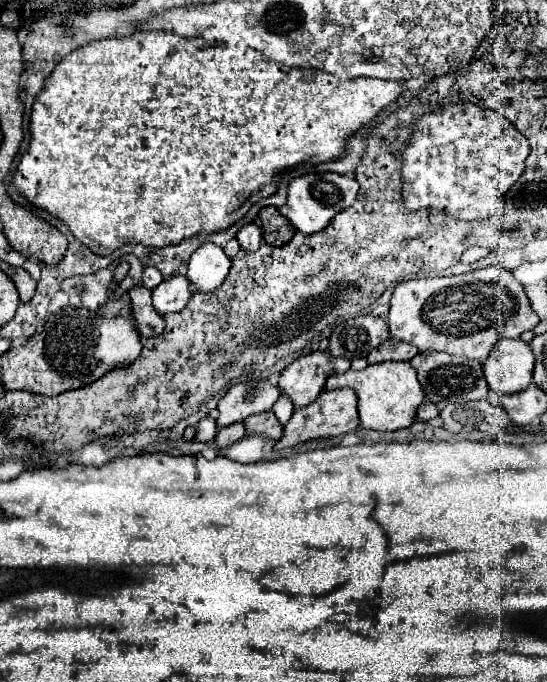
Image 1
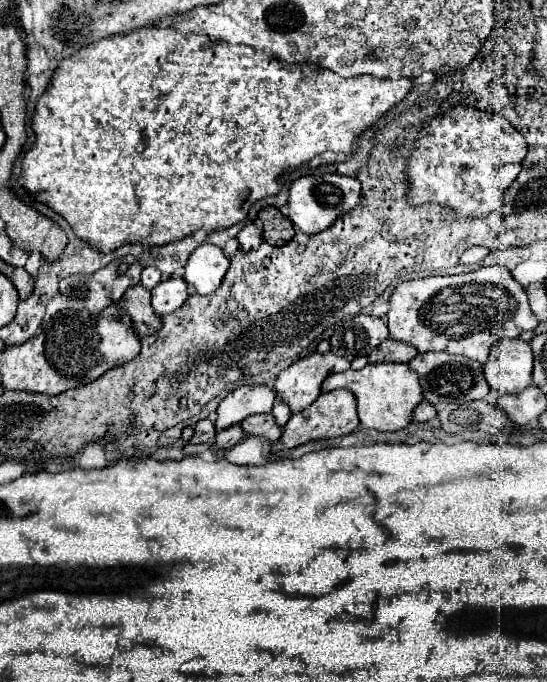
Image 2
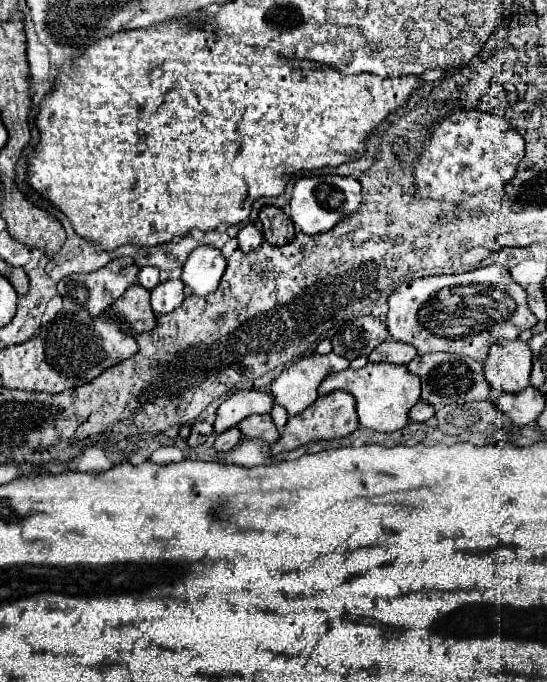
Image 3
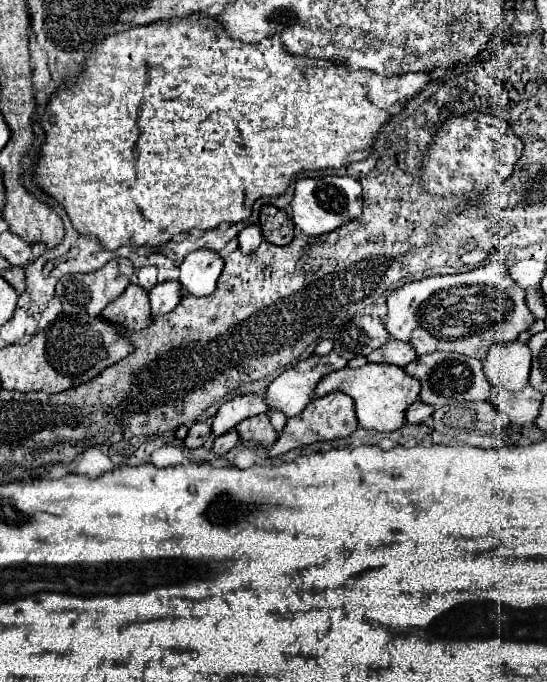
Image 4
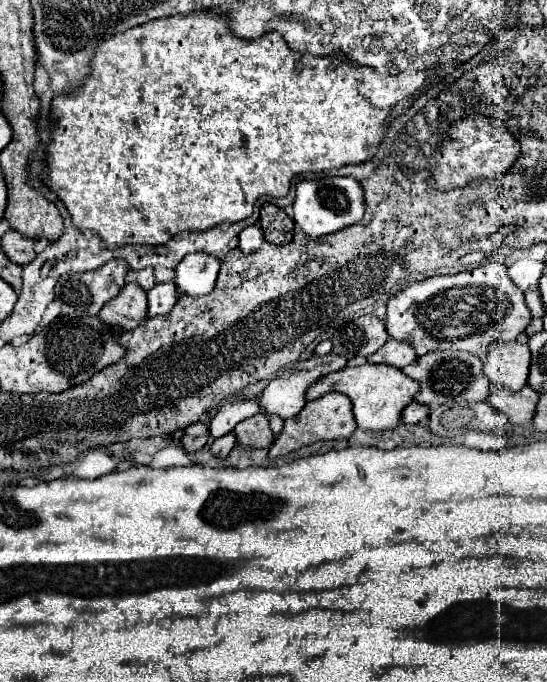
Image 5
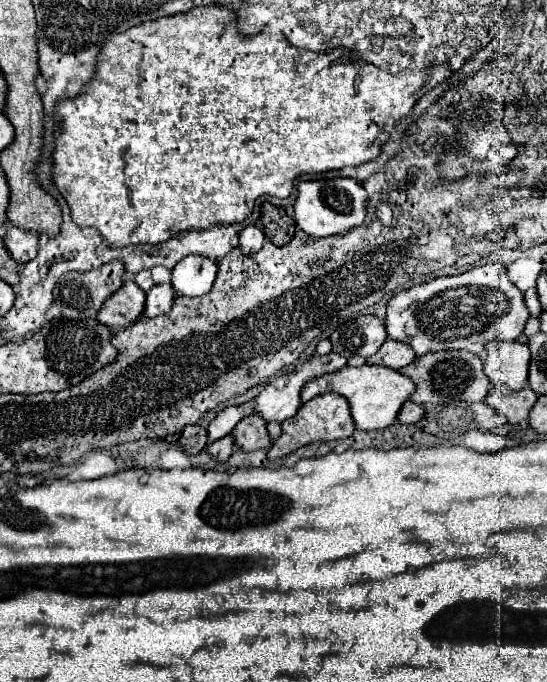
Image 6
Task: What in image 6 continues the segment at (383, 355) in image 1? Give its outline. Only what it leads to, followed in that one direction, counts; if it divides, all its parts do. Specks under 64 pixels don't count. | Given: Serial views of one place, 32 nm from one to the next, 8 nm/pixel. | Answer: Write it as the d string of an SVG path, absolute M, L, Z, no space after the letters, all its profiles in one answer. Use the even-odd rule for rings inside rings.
M388 338L382 344L382 348L374 356L368 358L368 364L380 364L380 366L400 370L400 368L408 366L414 358L416 358L416 354L412 352L412 348L408 348L408 344L400 344L396 340Z

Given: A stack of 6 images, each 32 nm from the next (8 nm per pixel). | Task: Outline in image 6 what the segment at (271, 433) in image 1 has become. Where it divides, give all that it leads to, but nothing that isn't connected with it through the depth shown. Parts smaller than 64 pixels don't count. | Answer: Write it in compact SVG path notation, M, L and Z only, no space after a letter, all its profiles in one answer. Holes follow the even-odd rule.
M256 414L244 416L232 430L232 436L234 436L234 444L244 452L252 452L252 450L270 446L266 422L260 420L260 416Z

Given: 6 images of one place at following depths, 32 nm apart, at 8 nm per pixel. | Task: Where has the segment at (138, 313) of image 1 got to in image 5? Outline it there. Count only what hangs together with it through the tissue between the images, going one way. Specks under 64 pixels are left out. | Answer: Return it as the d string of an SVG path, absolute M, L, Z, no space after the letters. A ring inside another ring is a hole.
M126 282L116 298L112 298L100 310L98 318L120 330L132 330L146 320L146 292L136 282Z

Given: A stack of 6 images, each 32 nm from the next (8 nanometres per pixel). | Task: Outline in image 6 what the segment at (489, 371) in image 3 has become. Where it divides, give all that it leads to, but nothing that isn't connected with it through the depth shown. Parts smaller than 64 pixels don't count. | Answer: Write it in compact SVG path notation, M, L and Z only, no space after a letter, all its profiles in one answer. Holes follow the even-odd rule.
M494 340L486 346L488 358L484 364L486 376L494 384L502 384L510 390L520 390L528 380L528 362L530 350L520 342L500 342Z

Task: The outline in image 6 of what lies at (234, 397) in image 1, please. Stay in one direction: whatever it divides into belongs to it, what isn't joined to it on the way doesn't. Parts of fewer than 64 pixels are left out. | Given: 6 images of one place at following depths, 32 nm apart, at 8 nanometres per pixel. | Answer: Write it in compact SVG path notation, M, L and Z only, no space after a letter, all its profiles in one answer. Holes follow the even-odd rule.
M232 406L232 408L224 408L208 426L208 444L214 440L220 440L224 436L228 436L232 432L232 428L236 426L236 422L246 416L252 414L254 410L248 406Z

